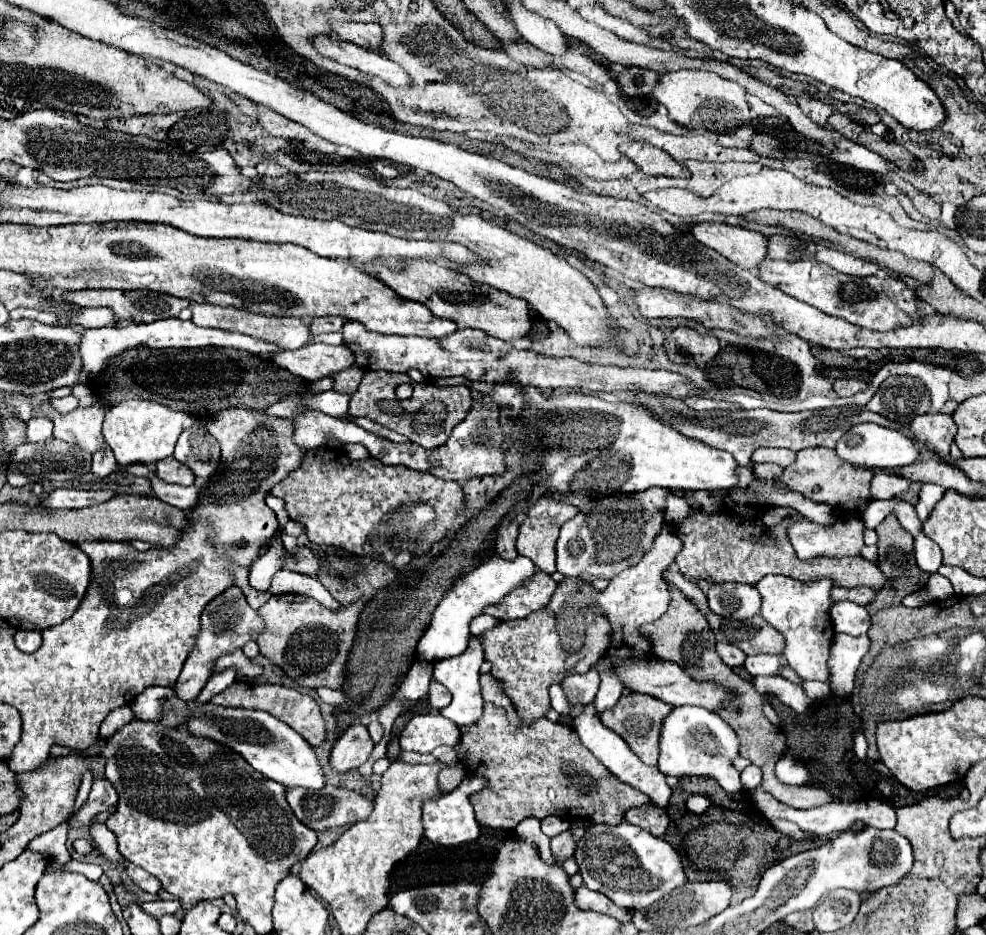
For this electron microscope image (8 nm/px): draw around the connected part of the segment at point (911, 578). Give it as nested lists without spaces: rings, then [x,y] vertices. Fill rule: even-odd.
[[[889,514],[877,528],[877,536],[879,536],[879,560],[877,560],[877,566],[889,576],[893,578],[893,586],[891,588],[883,588],[885,590],[885,602],[883,602],[883,608],[889,608],[893,604],[901,604],[901,600],[911,594],[911,592],[919,592],[927,586],[927,580],[929,580],[929,574],[925,574],[917,564],[915,564],[915,554],[913,554],[913,536],[907,534],[899,520]]]

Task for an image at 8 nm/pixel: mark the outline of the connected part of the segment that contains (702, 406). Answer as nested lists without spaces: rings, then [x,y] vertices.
[[[691,396],[685,402],[693,410],[731,410],[731,406],[733,406],[731,402],[711,400],[711,398],[703,398],[703,396]]]

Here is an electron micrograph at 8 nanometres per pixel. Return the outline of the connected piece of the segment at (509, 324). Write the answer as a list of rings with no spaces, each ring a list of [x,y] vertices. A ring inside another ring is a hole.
[[[411,260],[411,262],[405,262],[405,268],[401,272],[389,270],[381,262],[371,262],[371,264],[361,264],[361,270],[385,282],[399,296],[425,304],[435,316],[455,322],[457,328],[479,328],[485,334],[501,338],[501,340],[523,338],[531,332],[531,316],[527,308],[529,304],[525,300],[513,298],[511,294],[495,290],[487,284],[475,284],[469,276],[453,268],[441,266],[437,262]]]

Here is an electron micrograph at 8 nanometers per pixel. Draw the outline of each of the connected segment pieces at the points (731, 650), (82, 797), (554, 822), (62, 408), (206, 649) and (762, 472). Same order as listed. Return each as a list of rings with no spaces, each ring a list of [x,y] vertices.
[[[717,644],[717,654],[729,668],[743,666],[745,658],[747,658],[747,654],[743,654],[737,646],[731,646],[731,644]]]
[[[87,771],[81,781],[81,785],[75,801],[75,808],[73,808],[73,814],[75,814],[75,812],[77,812],[77,810],[79,810],[79,808],[81,808],[81,806],[83,806],[83,804],[86,802],[91,790],[92,783],[93,776],[90,771]]]
[[[547,816],[547,818],[541,820],[541,830],[543,830],[543,834],[547,834],[547,836],[551,836],[551,838],[557,836],[559,832],[565,832],[569,826],[571,826],[571,824],[569,824],[567,820],[559,818],[559,816]]]
[[[67,396],[67,398],[59,398],[59,400],[51,400],[51,404],[59,410],[59,412],[71,412],[79,406],[79,400],[75,396]]]
[[[237,586],[227,588],[223,594],[219,594],[215,600],[209,602],[209,606],[203,610],[201,614],[201,632],[197,638],[197,644],[193,648],[193,652],[189,654],[183,672],[175,684],[175,694],[179,698],[183,698],[183,702],[195,700],[199,696],[199,692],[203,690],[205,682],[211,676],[211,662],[217,660],[219,656],[231,652],[233,648],[243,648],[243,644],[247,644],[249,640],[257,640],[257,636],[263,632],[263,620],[257,614],[257,610],[253,610],[243,592]]]
[[[755,464],[753,472],[759,476],[759,478],[765,478],[765,480],[777,480],[783,472],[781,466],[777,464]]]

